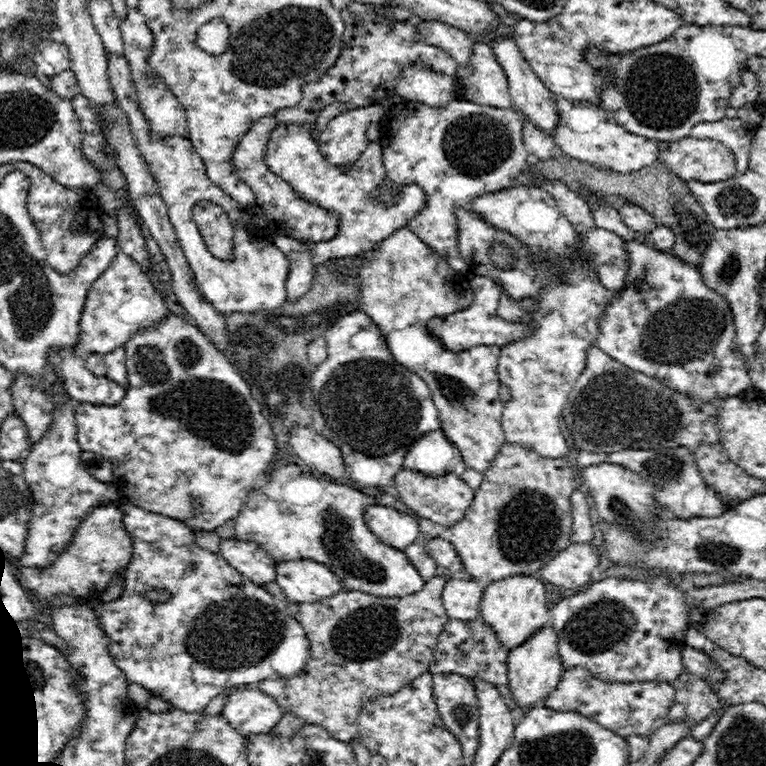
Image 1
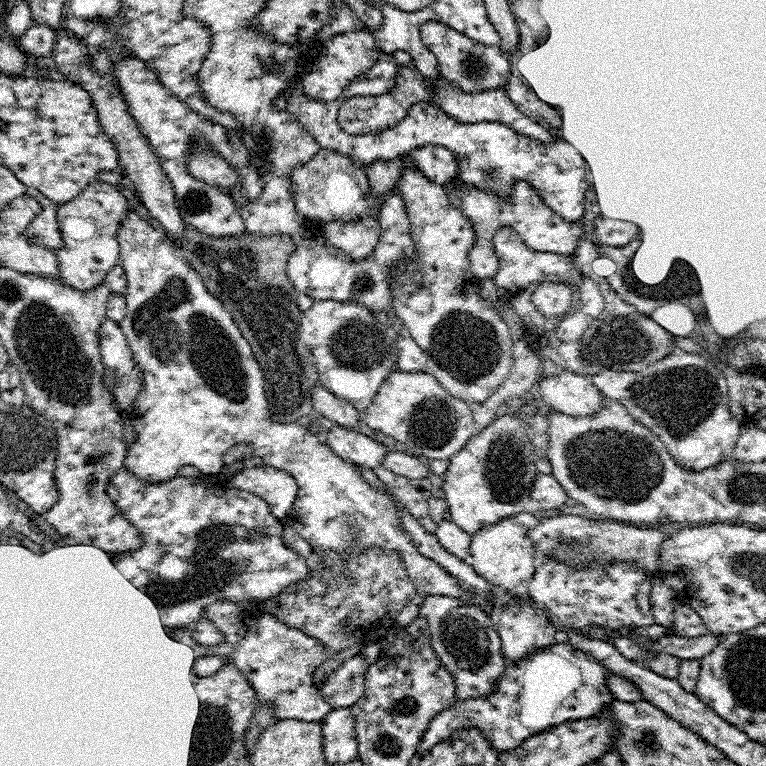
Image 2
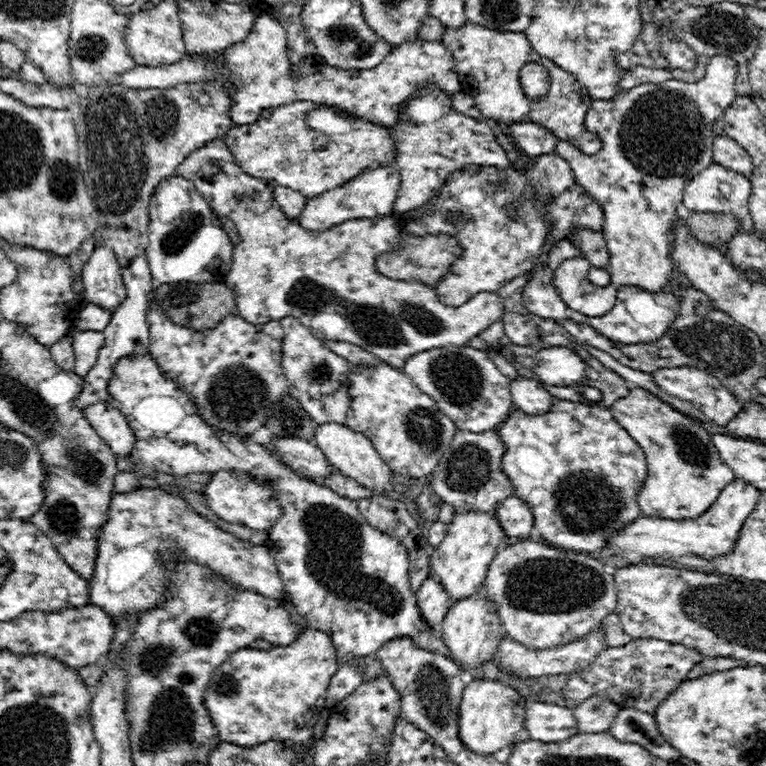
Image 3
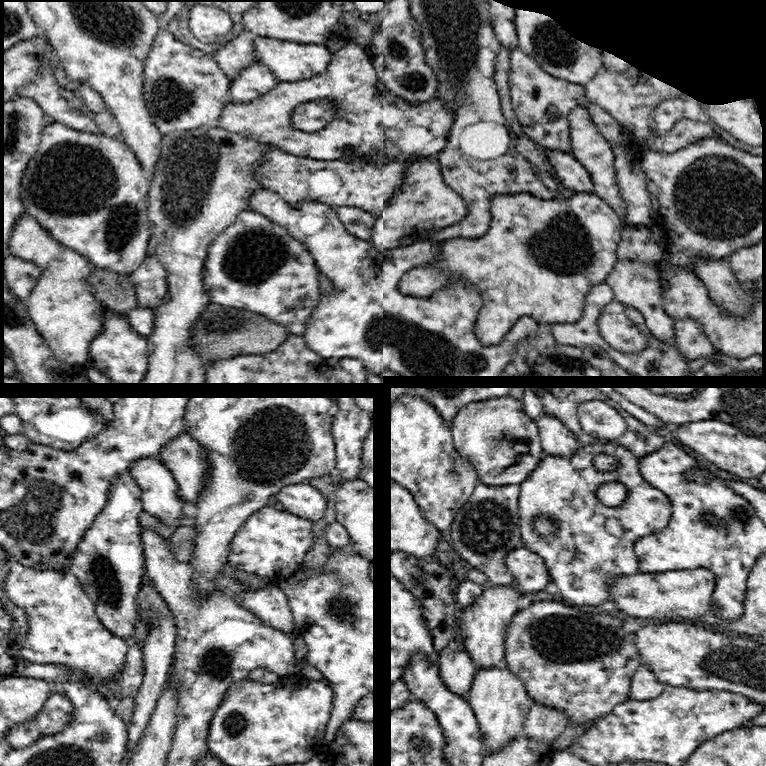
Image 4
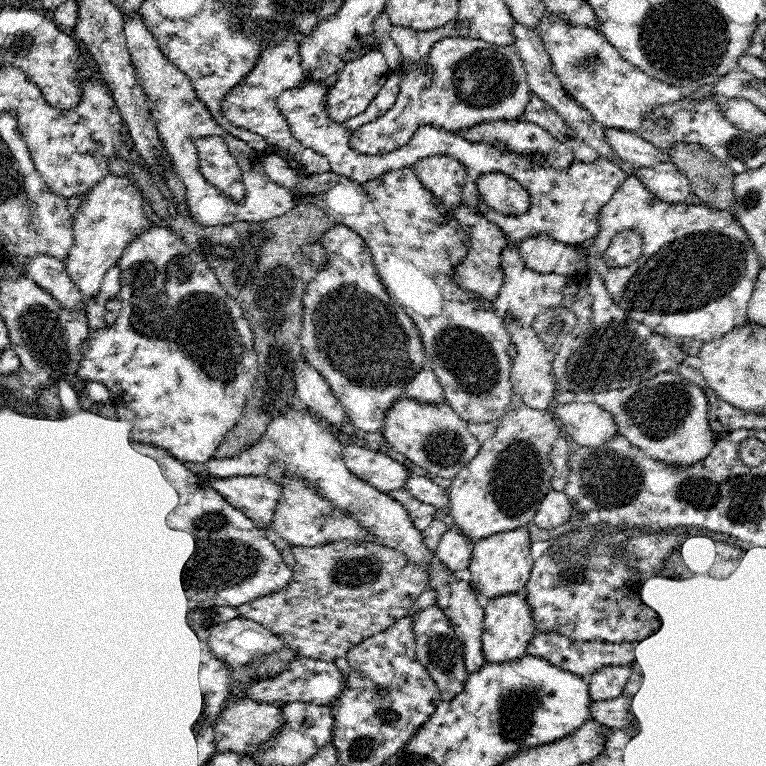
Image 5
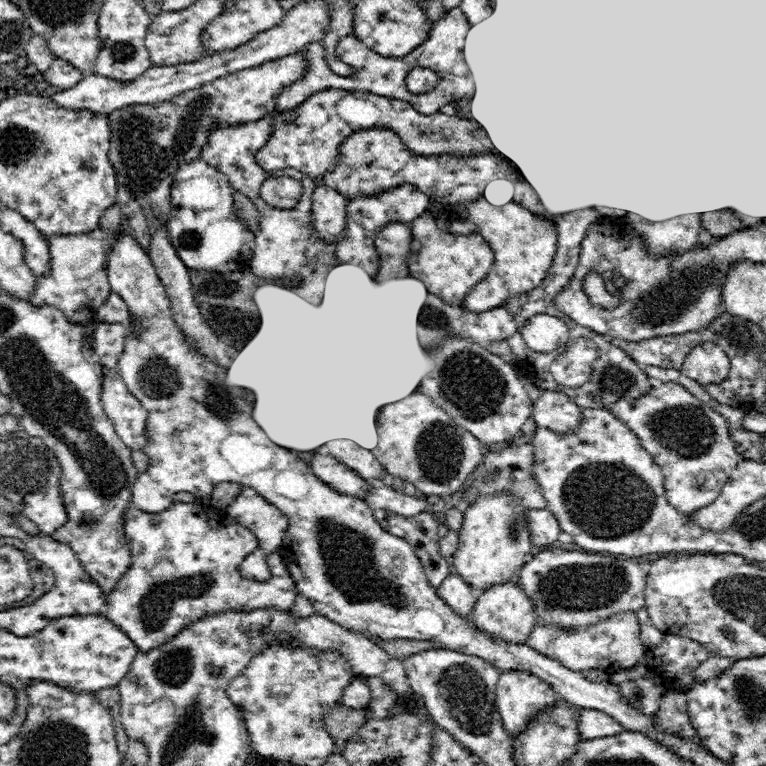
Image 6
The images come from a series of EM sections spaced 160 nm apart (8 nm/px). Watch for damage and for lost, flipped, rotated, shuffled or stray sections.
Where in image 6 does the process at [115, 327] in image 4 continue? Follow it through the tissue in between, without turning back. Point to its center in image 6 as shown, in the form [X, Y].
[109, 338]

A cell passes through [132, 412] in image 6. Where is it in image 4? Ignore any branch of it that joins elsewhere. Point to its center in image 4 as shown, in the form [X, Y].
[162, 500]

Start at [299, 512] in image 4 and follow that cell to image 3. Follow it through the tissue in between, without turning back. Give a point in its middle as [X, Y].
[306, 458]

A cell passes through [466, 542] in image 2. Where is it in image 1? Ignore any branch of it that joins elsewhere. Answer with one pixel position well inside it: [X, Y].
[461, 598]

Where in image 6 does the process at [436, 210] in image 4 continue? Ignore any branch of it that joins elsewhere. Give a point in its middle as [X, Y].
[356, 251]

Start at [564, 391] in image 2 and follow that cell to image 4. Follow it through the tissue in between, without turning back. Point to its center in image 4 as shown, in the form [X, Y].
[557, 440]

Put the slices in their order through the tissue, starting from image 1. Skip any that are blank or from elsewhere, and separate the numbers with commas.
1, 5, 2, 6, 3, 4

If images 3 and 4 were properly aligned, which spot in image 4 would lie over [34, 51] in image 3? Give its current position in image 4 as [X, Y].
[111, 87]

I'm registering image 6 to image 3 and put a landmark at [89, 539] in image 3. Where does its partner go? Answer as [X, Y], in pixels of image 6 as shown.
[120, 554]

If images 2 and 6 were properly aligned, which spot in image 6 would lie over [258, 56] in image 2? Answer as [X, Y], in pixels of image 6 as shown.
[249, 113]

